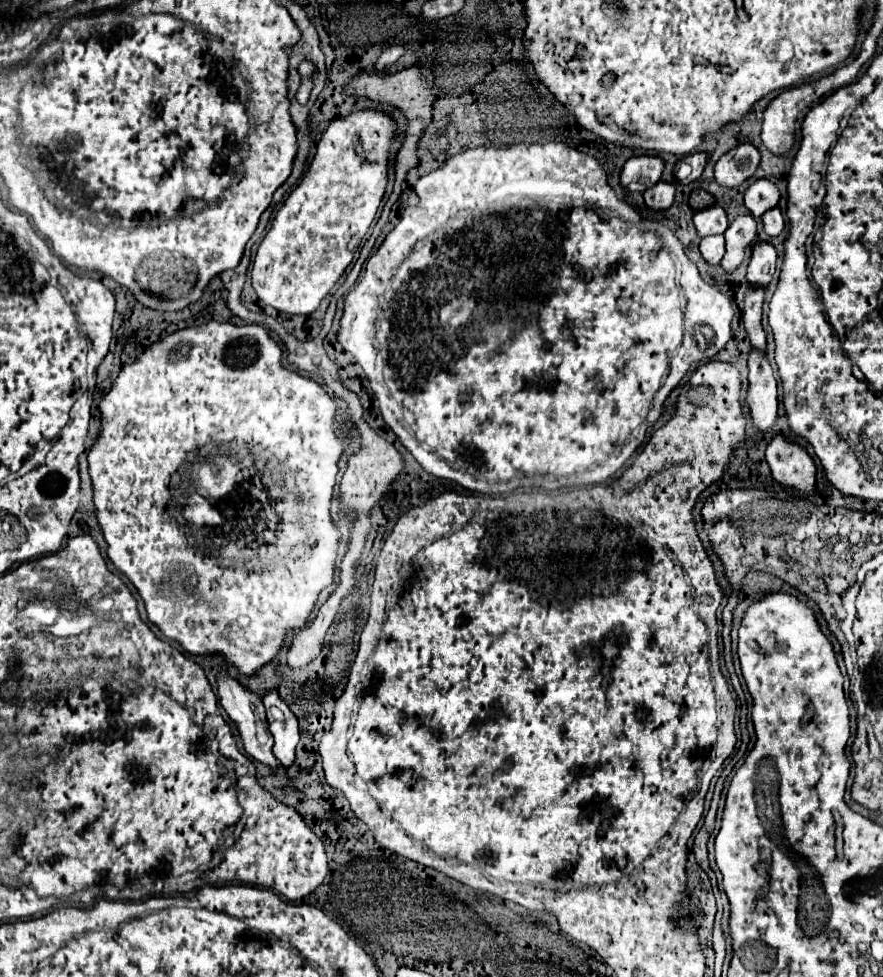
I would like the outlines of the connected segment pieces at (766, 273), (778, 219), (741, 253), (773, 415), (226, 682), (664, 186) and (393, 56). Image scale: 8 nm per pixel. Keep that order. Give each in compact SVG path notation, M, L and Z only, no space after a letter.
M755 241L751 245L751 259L749 259L749 265L747 265L747 279L755 285L767 287L767 283L771 281L771 277L775 273L775 261L777 261L775 247L767 241Z
M773 207L767 213L763 213L761 221L765 225L765 233L767 235L779 235L783 231L783 217L781 217L779 207Z
M739 215L735 217L727 231L723 233L725 235L725 257L721 259L721 265L727 273L735 271L739 267L739 263L743 261L745 257L745 249L753 243L755 239L755 217L751 215Z
M759 349L749 351L749 389L747 405L751 409L753 425L759 431L771 431L777 419L777 381L769 365L767 353Z
M219 673L217 677L219 681L219 703L223 705L223 709L227 711L227 715L231 717L231 721L237 725L239 729L239 735L243 739L243 747L247 751L247 755L251 755L253 759L257 759L259 763L265 763L269 765L273 771L279 767L279 761L275 759L271 747L273 747L273 737L267 729L267 719L265 719L265 707L261 703L261 697L247 691L245 687L241 687L233 677L225 675L225 673Z
M659 181L659 183L655 183L651 189L647 189L643 193L645 205L649 209L655 209L655 211L669 209L673 205L673 195L675 195L675 185L667 183L667 181Z
M397 45L395 49L385 49L385 51L381 53L381 57L379 57L375 69L377 69L377 71L385 71L385 67L391 67L403 53L405 53L403 45Z

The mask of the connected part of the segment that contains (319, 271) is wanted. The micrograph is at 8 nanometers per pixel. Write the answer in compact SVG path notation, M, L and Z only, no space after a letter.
M377 109L353 111L339 123L331 123L327 127L317 145L317 153L309 165L309 171L285 199L283 207L275 215L269 233L257 249L251 279L253 289L263 303L289 315L311 315L319 307L323 297L333 289L333 285L353 261L371 221L375 219L375 213L387 189L387 155L391 143L395 141L395 135L397 121L393 119L393 115Z

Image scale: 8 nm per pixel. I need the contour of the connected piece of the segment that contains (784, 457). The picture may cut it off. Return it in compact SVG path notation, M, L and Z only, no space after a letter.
M775 435L767 445L765 459L779 483L799 491L815 489L815 463L801 445Z

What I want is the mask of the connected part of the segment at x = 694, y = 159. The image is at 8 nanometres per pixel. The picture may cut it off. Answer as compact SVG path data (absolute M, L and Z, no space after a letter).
M701 151L701 153L691 153L691 155L685 155L683 161L691 165L689 177L683 179L683 183L689 185L691 181L695 181L695 179L701 177L701 173L703 173L703 169L705 169L705 163L707 163L707 153L703 153L703 151Z

